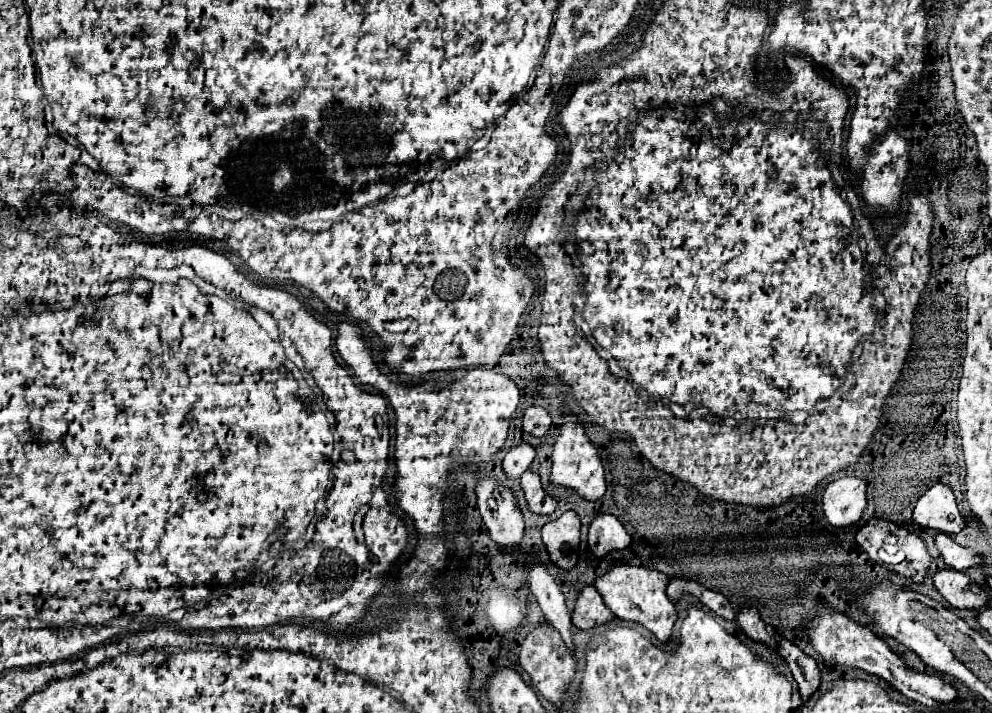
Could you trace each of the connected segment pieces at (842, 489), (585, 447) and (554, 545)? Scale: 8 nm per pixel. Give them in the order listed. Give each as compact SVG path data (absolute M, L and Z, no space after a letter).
M843 477L831 481L823 493L823 513L835 527L847 527L861 519L867 505L865 481L859 477Z
M571 411L563 413L563 423L559 425L559 435L553 445L553 469L551 469L551 481L555 485L565 485L581 493L583 497L597 501L605 493L605 471L603 471L603 461L597 453L597 447L591 445L585 425L579 421L579 417Z
M565 511L559 519L553 519L543 525L541 535L543 543L549 551L549 557L555 565L563 569L571 569L577 559L577 547L579 547L579 517L575 511Z

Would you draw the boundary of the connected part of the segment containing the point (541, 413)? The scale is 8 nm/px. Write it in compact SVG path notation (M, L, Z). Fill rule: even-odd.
M529 407L523 415L523 431L535 437L541 437L549 431L551 417L543 407Z

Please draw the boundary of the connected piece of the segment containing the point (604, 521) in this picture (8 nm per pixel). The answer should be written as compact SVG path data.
M597 511L589 525L589 547L597 557L607 555L615 549L631 545L631 535L625 531L621 521L605 511Z

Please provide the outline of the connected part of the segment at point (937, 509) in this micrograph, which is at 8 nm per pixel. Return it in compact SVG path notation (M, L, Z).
M941 483L933 485L919 497L913 511L913 521L921 527L939 529L943 533L959 533L965 527L951 487Z

